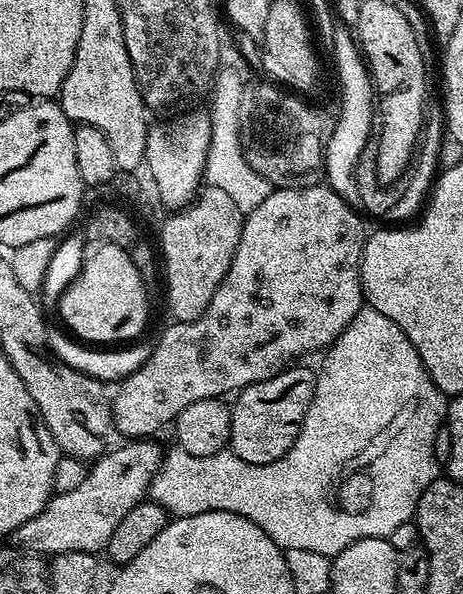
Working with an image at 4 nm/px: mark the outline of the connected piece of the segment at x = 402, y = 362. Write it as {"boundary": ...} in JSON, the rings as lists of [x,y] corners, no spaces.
{"boundary":[[[362,307],[358,311],[355,319],[351,319],[351,323],[347,323],[347,327],[337,336],[332,345],[324,350],[322,357],[325,358],[321,361],[321,369],[316,370],[317,382],[315,383],[315,395],[311,399],[311,407],[307,407],[307,415],[303,419],[295,443],[278,461],[272,461],[266,465],[256,465],[239,459],[239,455],[235,455],[231,451],[200,457],[173,447],[170,448],[170,453],[168,450],[162,456],[159,471],[149,488],[148,496],[152,501],[162,505],[174,518],[190,517],[207,511],[227,511],[235,515],[243,515],[243,519],[251,519],[251,523],[255,523],[255,527],[263,527],[263,531],[267,531],[270,539],[281,549],[316,551],[318,555],[327,555],[330,559],[336,557],[339,551],[343,551],[359,539],[371,539],[372,537],[389,539],[394,536],[392,533],[396,529],[403,528],[408,521],[410,524],[414,520],[417,504],[423,491],[427,491],[429,484],[438,480],[439,477],[439,473],[437,473],[439,466],[435,459],[435,435],[439,431],[439,427],[446,424],[447,421],[446,394],[442,393],[440,387],[434,383],[429,372],[423,367],[411,339],[407,339],[407,335],[403,335],[403,331],[399,331],[399,327],[395,327],[395,323],[391,323],[391,319],[387,319],[387,315],[379,315],[379,311],[368,307]]]}

